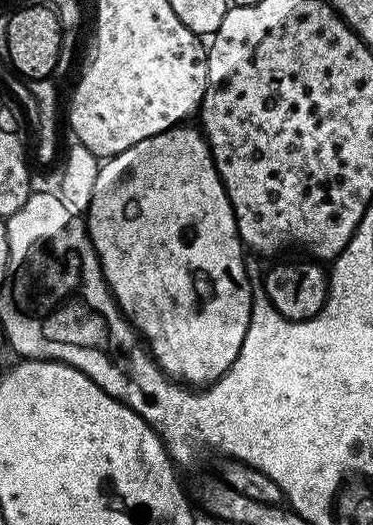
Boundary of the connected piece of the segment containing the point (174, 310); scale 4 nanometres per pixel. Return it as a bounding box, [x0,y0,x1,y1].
[84,125,254,389]

